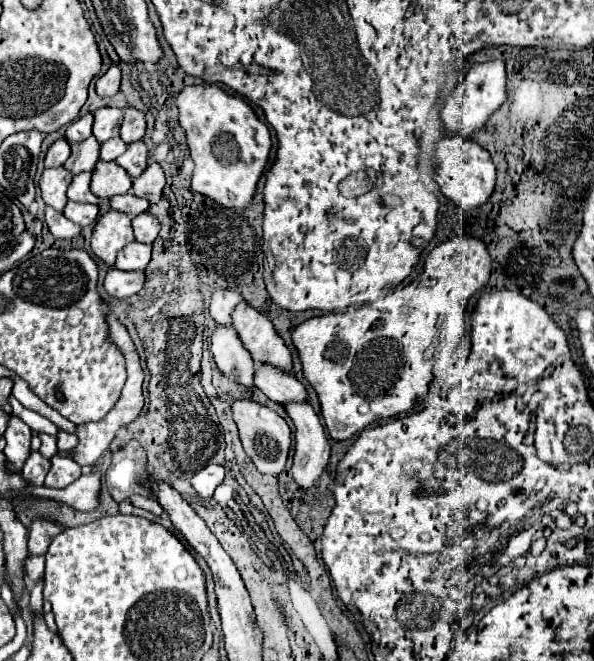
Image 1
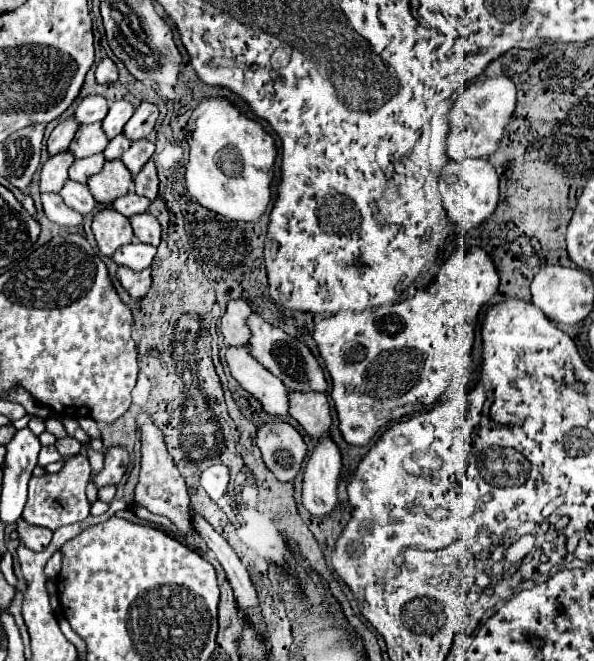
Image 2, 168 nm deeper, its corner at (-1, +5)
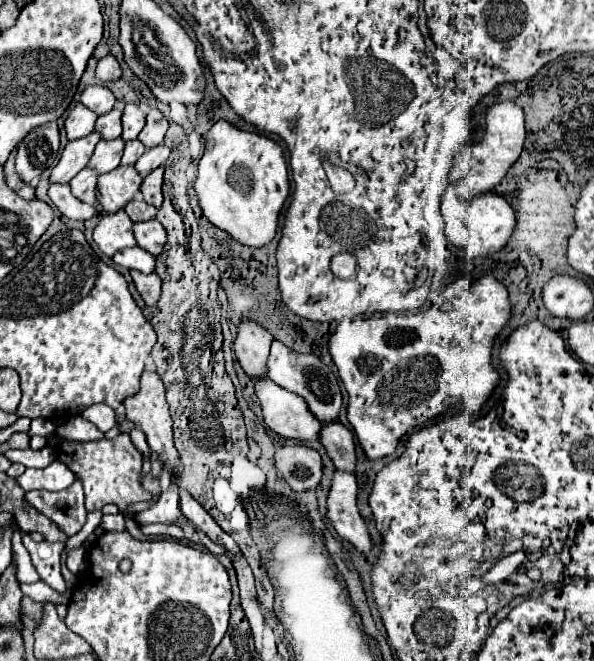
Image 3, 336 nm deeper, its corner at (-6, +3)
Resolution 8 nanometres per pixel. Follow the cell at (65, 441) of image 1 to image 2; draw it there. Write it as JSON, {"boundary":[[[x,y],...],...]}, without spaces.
{"boundary":[[[65,437],[65,439],[57,441],[57,451],[65,459],[69,459],[69,457],[73,457],[73,455],[77,455],[81,451],[81,443],[77,439],[73,439],[73,437]]]}

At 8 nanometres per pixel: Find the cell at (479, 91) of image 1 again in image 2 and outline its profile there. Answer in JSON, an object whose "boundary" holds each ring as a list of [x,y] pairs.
{"boundary":[[[509,77],[485,79],[483,83],[475,83],[467,87],[465,93],[459,93],[453,109],[449,113],[451,133],[447,139],[447,155],[451,161],[461,161],[467,157],[487,159],[497,151],[505,127],[509,125],[515,111],[515,85]]]}

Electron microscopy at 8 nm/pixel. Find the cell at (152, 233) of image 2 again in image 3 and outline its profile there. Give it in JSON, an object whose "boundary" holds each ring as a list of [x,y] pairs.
{"boundary":[[[158,219],[134,223],[134,237],[138,245],[152,255],[160,255],[166,245],[166,231]]]}

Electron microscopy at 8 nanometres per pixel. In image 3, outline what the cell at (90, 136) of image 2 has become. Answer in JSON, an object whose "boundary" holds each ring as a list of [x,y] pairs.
{"boundary":[[[114,107],[108,115],[100,115],[100,117],[98,117],[94,131],[100,133],[100,139],[104,139],[104,141],[112,141],[114,137],[120,137],[120,133],[122,133],[120,115],[122,115],[122,111]]]}

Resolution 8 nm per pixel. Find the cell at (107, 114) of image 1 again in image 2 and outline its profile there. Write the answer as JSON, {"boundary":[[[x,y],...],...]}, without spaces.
{"boundary":[[[129,101],[111,103],[111,109],[109,109],[109,113],[107,113],[105,121],[103,121],[103,131],[107,133],[107,137],[113,139],[115,135],[123,133],[123,127],[133,117],[133,113],[135,113],[135,107]]]}

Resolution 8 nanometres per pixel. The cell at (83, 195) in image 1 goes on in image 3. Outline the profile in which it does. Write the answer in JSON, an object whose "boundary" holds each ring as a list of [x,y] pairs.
{"boundary":[[[120,137],[114,141],[100,141],[86,167],[96,173],[108,173],[120,165],[122,149],[124,149],[124,141]]]}

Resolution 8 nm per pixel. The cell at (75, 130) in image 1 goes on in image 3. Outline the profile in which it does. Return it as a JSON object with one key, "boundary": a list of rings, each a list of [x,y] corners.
{"boundary":[[[90,85],[84,89],[82,97],[80,97],[82,105],[86,105],[88,109],[92,109],[96,115],[106,115],[114,109],[114,95],[108,87],[104,85]]]}

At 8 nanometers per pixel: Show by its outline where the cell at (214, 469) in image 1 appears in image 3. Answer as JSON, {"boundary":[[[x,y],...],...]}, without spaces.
{"boundary":[[[218,477],[214,481],[214,489],[212,491],[214,491],[214,501],[216,501],[218,511],[224,513],[224,515],[230,515],[232,509],[236,507],[236,501],[238,501],[236,493],[230,489],[230,483],[224,477]]]}

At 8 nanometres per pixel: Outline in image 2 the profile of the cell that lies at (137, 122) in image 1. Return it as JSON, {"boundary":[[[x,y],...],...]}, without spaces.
{"boundary":[[[143,101],[143,103],[137,107],[135,115],[127,121],[127,125],[125,125],[125,129],[123,129],[123,135],[125,135],[127,139],[131,139],[131,141],[145,139],[145,137],[153,131],[153,127],[155,127],[157,115],[159,115],[157,105]]]}

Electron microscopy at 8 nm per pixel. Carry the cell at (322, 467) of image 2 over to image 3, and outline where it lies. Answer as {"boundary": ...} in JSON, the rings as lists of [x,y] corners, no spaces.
{"boundary":[[[336,469],[326,499],[326,511],[328,511],[326,515],[340,539],[350,541],[358,551],[366,553],[372,543],[364,519],[360,517],[356,507],[356,493],[358,493],[356,477],[348,471]]]}

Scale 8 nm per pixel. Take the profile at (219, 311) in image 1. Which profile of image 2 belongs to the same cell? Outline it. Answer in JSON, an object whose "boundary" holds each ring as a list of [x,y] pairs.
{"boundary":[[[229,301],[227,311],[221,319],[221,333],[225,337],[225,345],[229,347],[239,347],[239,345],[249,345],[249,327],[247,319],[251,315],[251,307],[243,301]]]}

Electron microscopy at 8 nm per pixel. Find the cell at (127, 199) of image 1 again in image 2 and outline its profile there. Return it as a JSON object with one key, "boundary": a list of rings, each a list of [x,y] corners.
{"boundary":[[[127,193],[127,195],[119,197],[113,203],[113,207],[121,215],[125,215],[125,217],[131,217],[131,215],[137,215],[137,213],[145,213],[149,209],[149,205],[151,205],[151,201],[145,199],[145,197],[141,197],[141,195],[137,195],[137,193]]]}

